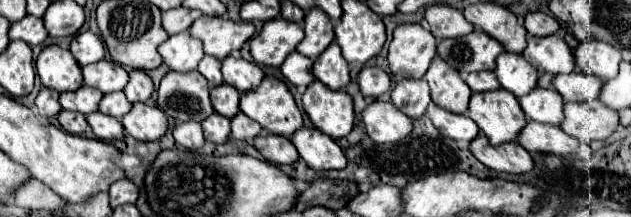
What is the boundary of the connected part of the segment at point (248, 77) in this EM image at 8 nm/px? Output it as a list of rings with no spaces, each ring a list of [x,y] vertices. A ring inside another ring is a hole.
[[[228,55],[228,59],[222,61],[222,75],[224,75],[224,83],[236,87],[242,93],[258,87],[260,81],[264,79],[264,73],[256,63],[250,63],[234,55]]]

